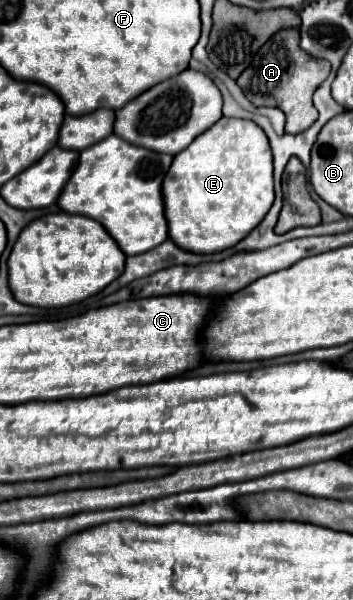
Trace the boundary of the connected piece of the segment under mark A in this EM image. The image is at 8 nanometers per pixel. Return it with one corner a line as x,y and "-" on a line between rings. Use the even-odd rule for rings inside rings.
280,30
268,40
250,62
250,66
236,80
242,88
244,96
254,106
272,106
280,108
286,114
286,132
302,134
306,132
318,118
316,108
312,104
312,96
318,86
328,78
330,66
328,62
320,62
308,58
304,50
300,50
300,32
298,30

